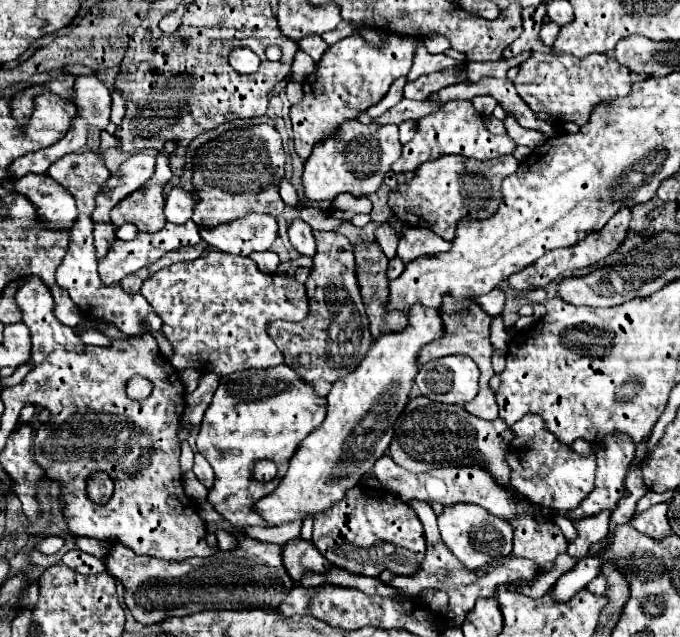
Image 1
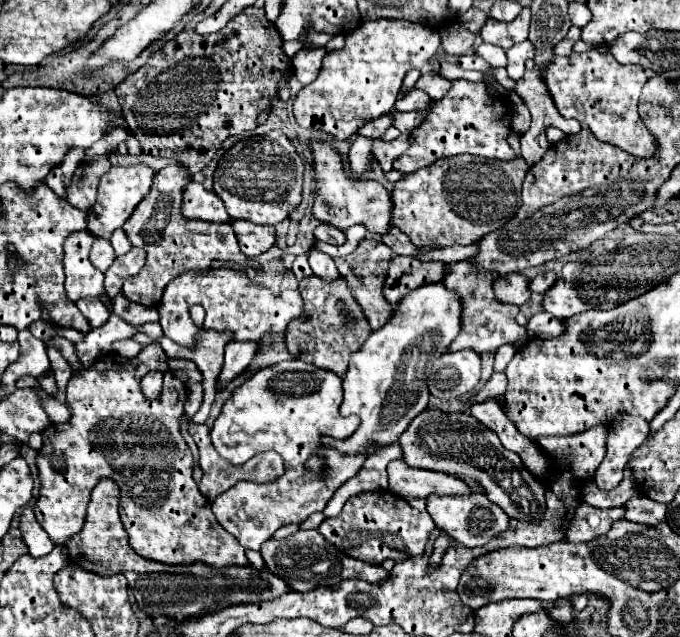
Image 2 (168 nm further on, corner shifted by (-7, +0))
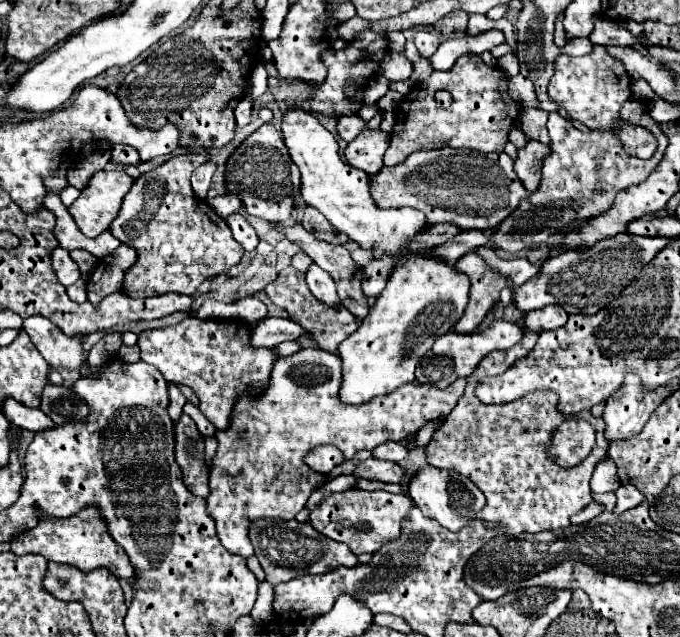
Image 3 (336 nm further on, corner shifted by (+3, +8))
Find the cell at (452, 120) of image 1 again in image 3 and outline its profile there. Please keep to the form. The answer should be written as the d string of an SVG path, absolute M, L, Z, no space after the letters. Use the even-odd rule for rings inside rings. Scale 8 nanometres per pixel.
M463 55L457 59L457 63L453 65L451 71L433 71L425 81L415 83L413 91L409 91L407 99L401 105L399 119L397 119L395 129L391 133L391 145L385 151L385 165L397 165L407 155L411 155L415 151L441 149L445 145L461 147L461 149L477 149L481 153L491 153L491 151L501 153L505 149L505 145L509 143L509 129L519 123L519 113L521 113L519 103L515 103L509 97L507 83L509 83L509 77L505 75L505 71L501 71L495 65L483 63L483 59L479 55L473 55L473 57ZM437 91L449 91L451 93L453 101L447 109L437 107L435 97L433 97Z

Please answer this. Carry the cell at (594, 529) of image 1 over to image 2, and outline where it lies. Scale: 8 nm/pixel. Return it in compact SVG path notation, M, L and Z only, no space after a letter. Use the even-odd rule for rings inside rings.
M579 503L571 519L571 525L565 531L565 539L569 543L589 543L589 539L607 535L613 521L623 519L623 515L625 515L625 507L597 509L587 503Z

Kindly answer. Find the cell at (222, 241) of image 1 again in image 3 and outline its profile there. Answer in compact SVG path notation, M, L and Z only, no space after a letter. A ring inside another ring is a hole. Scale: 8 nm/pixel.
M235 213L235 215L229 215L225 221L229 223L235 241L237 241L245 251L253 251L253 249L257 247L257 243L259 243L257 233L255 233L255 229L245 221L243 215Z

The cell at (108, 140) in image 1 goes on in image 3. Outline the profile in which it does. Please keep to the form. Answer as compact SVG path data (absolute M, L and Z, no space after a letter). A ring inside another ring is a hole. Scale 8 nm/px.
M114 144L111 152L112 162L118 164L132 164L136 165L140 159L136 149L131 146L123 144Z

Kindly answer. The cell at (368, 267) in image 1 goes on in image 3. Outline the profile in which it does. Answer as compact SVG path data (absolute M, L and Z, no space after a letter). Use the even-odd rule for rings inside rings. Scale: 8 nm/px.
M273 223L273 227L279 229L279 231L283 231L283 235L285 235L291 243L299 245L301 251L305 251L321 269L325 269L325 271L333 277L333 281L335 281L335 285L337 285L337 293L339 293L341 301L345 303L345 307L347 307L357 319L365 319L365 315L369 313L369 305L367 305L367 297L365 297L363 291L361 291L361 275L363 275L363 269L353 263L349 251L347 251L345 247L341 247L341 245L331 245L331 243L319 241L319 239L313 237L309 231L305 231L303 225L281 227L281 223Z

